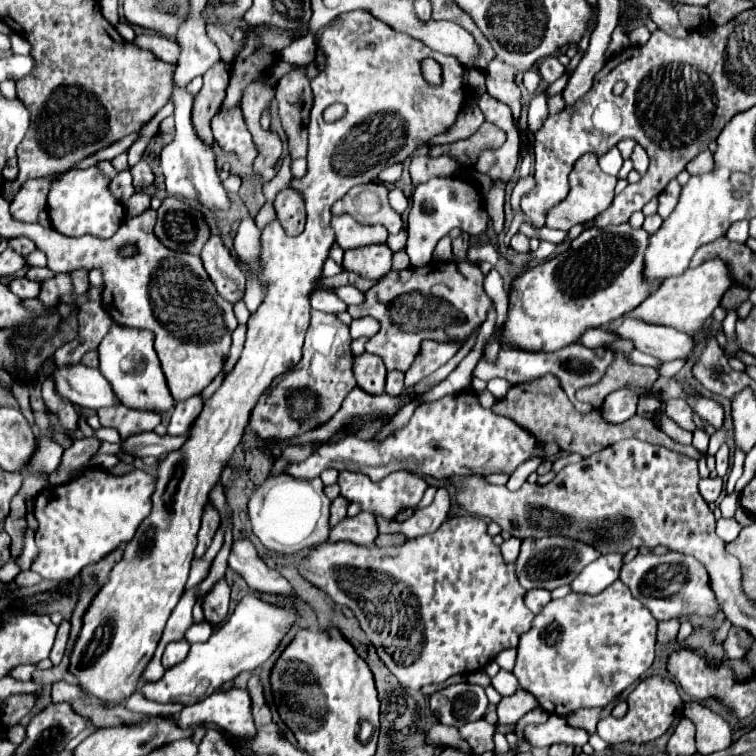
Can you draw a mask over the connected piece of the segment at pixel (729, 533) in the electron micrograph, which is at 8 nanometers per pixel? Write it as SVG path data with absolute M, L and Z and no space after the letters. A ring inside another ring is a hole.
M720 518L716 522L716 534L724 540L724 542L732 542L738 538L742 526L734 520L734 518Z

